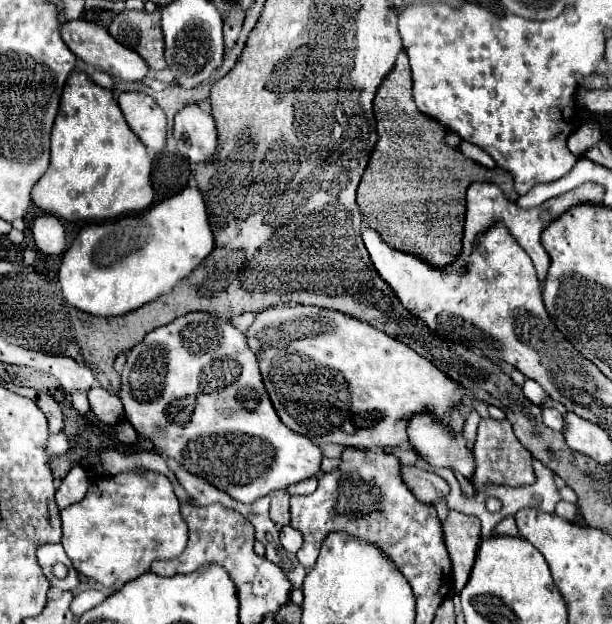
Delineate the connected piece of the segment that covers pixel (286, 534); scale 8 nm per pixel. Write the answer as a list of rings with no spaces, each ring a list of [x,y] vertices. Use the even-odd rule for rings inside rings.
[[[283,527],[279,537],[281,537],[281,547],[283,547],[287,553],[297,553],[297,551],[301,549],[301,545],[303,545],[301,533],[299,533],[297,529],[293,529],[293,527]]]

